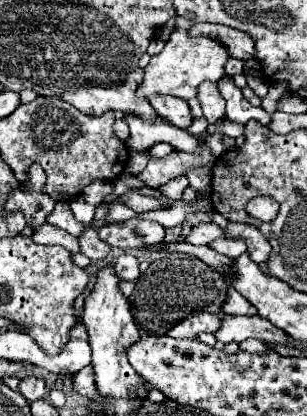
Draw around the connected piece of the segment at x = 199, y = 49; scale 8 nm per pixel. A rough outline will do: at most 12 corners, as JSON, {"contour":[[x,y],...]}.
{"contour":[[177,18],[161,54],[145,66],[137,96],[191,100],[225,76],[227,50],[191,38]]}

